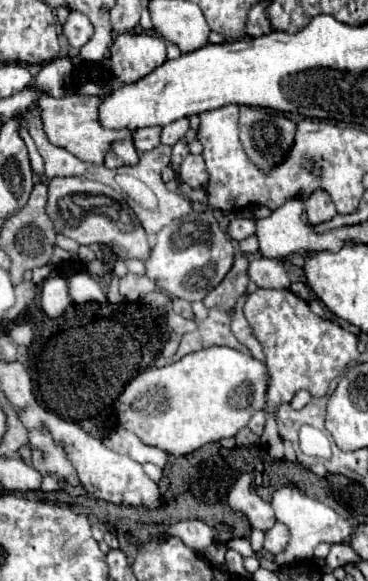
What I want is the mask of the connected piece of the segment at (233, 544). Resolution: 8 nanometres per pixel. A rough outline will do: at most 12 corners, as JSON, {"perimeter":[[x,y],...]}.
{"perimeter":[[232,538],[226,546],[240,552],[244,558],[254,556],[248,540]]}

